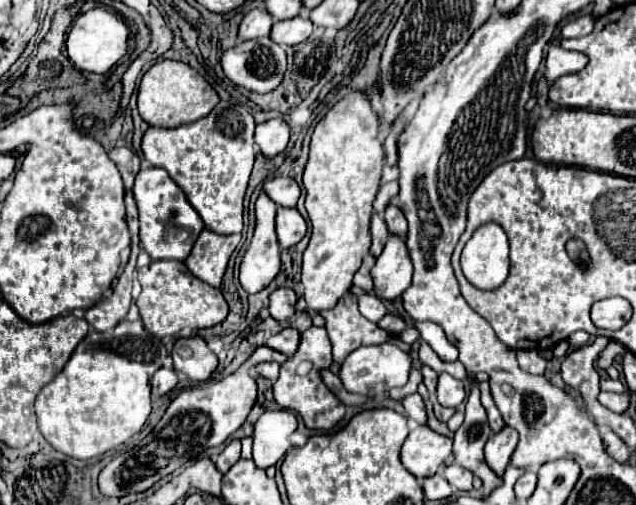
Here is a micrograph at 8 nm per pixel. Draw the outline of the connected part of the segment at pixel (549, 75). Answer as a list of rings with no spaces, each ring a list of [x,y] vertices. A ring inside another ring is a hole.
[[[550,46],[548,54],[546,54],[544,78],[546,78],[548,86],[550,86],[550,84],[556,82],[560,76],[574,74],[574,72],[582,70],[586,64],[588,64],[586,54],[576,52],[576,50],[562,50],[560,46]]]

